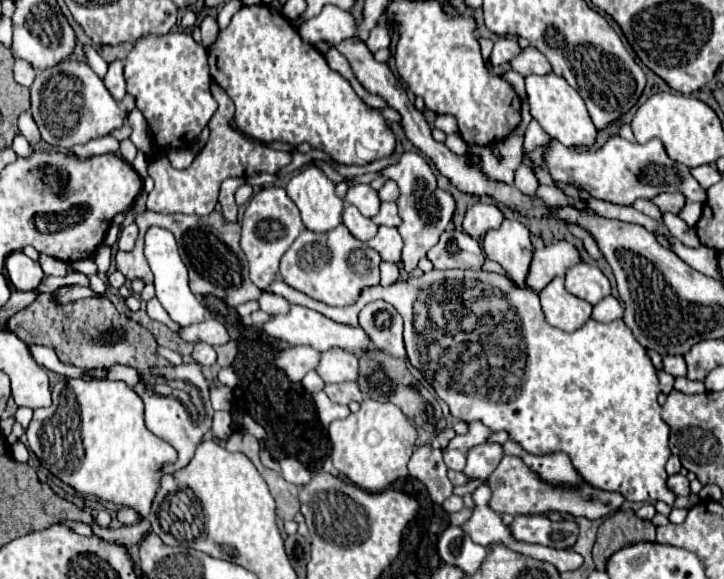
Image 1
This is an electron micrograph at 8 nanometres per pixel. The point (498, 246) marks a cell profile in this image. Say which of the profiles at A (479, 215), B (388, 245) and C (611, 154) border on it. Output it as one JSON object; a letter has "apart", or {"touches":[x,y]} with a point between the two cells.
{"A":{"touches":[493,228]},"B":"apart","C":"apart"}

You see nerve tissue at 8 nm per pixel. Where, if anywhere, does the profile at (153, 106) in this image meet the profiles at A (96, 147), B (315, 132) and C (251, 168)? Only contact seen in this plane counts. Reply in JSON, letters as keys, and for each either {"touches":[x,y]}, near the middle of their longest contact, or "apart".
{"A":"apart","B":{"touches":[208,66]},"C":{"touches":[215,100]}}

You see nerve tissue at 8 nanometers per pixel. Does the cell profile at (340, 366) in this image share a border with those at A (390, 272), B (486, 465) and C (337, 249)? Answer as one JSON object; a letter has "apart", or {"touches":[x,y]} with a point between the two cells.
{"A":"apart","B":"apart","C":"apart"}

